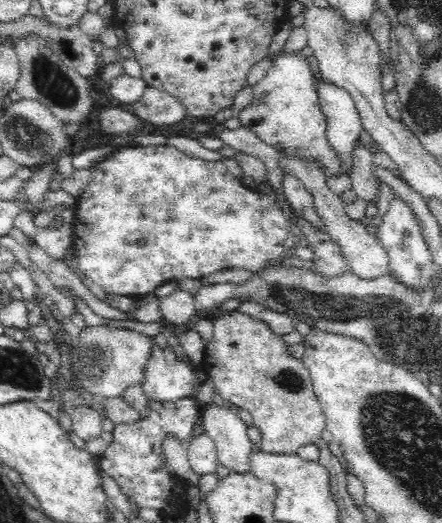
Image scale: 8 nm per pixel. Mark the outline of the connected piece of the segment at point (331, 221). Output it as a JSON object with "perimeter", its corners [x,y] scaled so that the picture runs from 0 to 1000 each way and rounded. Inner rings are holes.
{"perimeter":[[[631,294],[631,317],[645,327],[654,327],[688,352],[688,358],[706,373],[715,409],[726,413],[726,421],[742,438],[742,449],[749,461],[762,465],[771,476],[774,493],[790,503],[790,520],[801,522],[817,533],[848,533],[867,524],[878,524],[878,488],[869,470],[860,468],[848,449],[830,440],[833,436],[810,423],[799,423],[781,407],[781,388],[765,379],[738,356],[738,337],[729,329],[729,321],[701,306],[679,306],[679,302],[656,302]]]}

